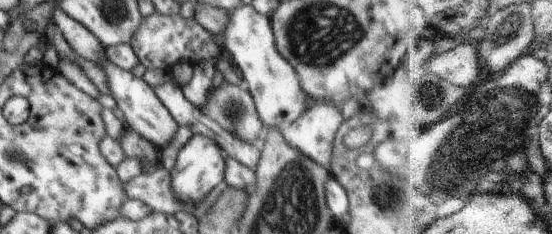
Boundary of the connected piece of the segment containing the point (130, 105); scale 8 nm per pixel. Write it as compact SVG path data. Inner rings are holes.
M106 57L106 61L100 64L103 71L107 74L110 95L117 102L117 110L123 117L125 126L134 132L137 132L143 139L151 142L154 146L164 149L173 141L175 133L180 126L169 113L169 110L161 103L159 97L155 93L154 88L149 86L143 78L137 77L134 71L128 72L127 70L117 67Z

